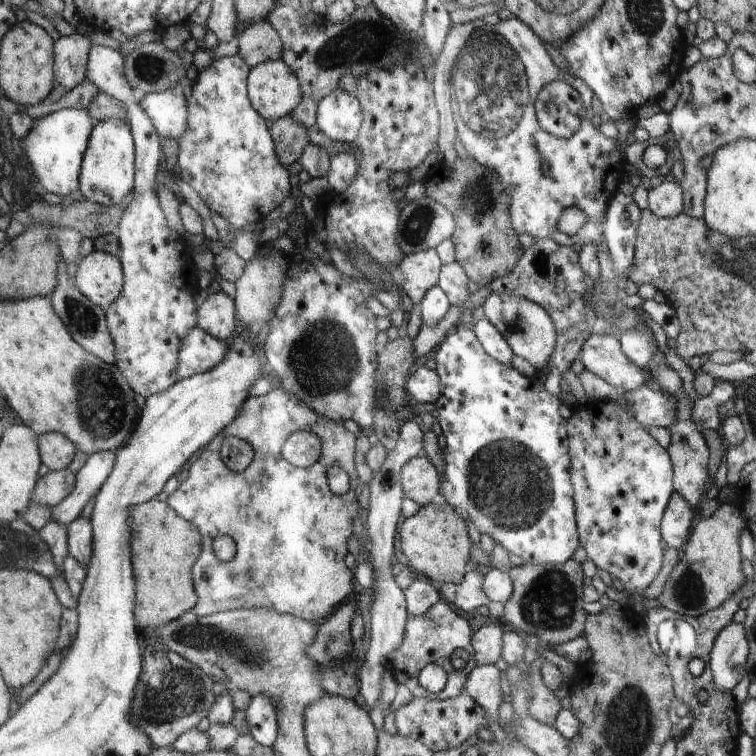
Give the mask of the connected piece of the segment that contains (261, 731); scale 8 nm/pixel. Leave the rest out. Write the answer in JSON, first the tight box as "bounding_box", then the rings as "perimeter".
{"bounding_box":[246,694,279,747],"perimeter":[[[266,694],[252,697],[250,706],[246,708],[246,720],[254,740],[262,746],[272,747],[279,729],[277,704],[273,699],[266,698]]]}

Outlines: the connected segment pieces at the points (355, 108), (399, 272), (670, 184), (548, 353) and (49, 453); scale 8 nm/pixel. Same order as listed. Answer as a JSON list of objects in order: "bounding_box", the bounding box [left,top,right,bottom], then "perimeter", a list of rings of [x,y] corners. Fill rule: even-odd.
[{"bounding_box":[314,87,364,148],"perimeter":[[[339,87],[338,94],[321,99],[322,106],[317,106],[318,122],[314,128],[330,140],[344,142],[353,148],[360,127],[364,124],[364,111],[357,96]]]},{"bounding_box":[391,249,440,305],"perimeter":[[[436,249],[405,255],[400,266],[391,273],[414,305],[424,300],[425,294],[436,284],[440,272],[440,259]]]},{"bounding_box":[648,177,683,218],"perimeter":[[[667,177],[659,186],[650,187],[648,209],[660,218],[673,218],[682,213],[683,194],[679,182]]]},{"bounding_box":[479,292,557,374],"perimeter":[[[493,292],[480,309],[479,315],[496,326],[514,355],[528,360],[540,374],[540,369],[544,364],[548,364],[557,344],[556,324],[552,324],[553,318],[550,318],[549,311],[545,307],[518,295],[502,295]]]},{"bounding_box":[39,433,78,471],"perimeter":[[[46,433],[39,436],[43,464],[52,471],[70,469],[76,460],[78,446],[64,433]]]}]

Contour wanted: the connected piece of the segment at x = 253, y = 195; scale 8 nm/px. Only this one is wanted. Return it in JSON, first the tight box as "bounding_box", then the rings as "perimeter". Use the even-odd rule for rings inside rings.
{"bounding_box":[177,54,290,230],"perimeter":[[[236,54],[213,59],[210,66],[197,72],[192,94],[186,97],[188,130],[177,142],[181,180],[198,192],[212,212],[224,217],[232,230],[261,222],[290,196],[288,172],[276,153],[276,140],[270,136],[264,118],[258,114],[248,95],[249,69],[245,59]]]}

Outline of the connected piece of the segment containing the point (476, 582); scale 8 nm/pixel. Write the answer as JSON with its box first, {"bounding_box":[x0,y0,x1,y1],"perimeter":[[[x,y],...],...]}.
{"bounding_box":[440,565,491,614],"perimeter":[[[472,565],[466,570],[466,576],[460,584],[441,584],[440,592],[444,596],[444,602],[454,606],[463,614],[469,614],[491,602],[484,594],[482,585],[483,575]]]}

